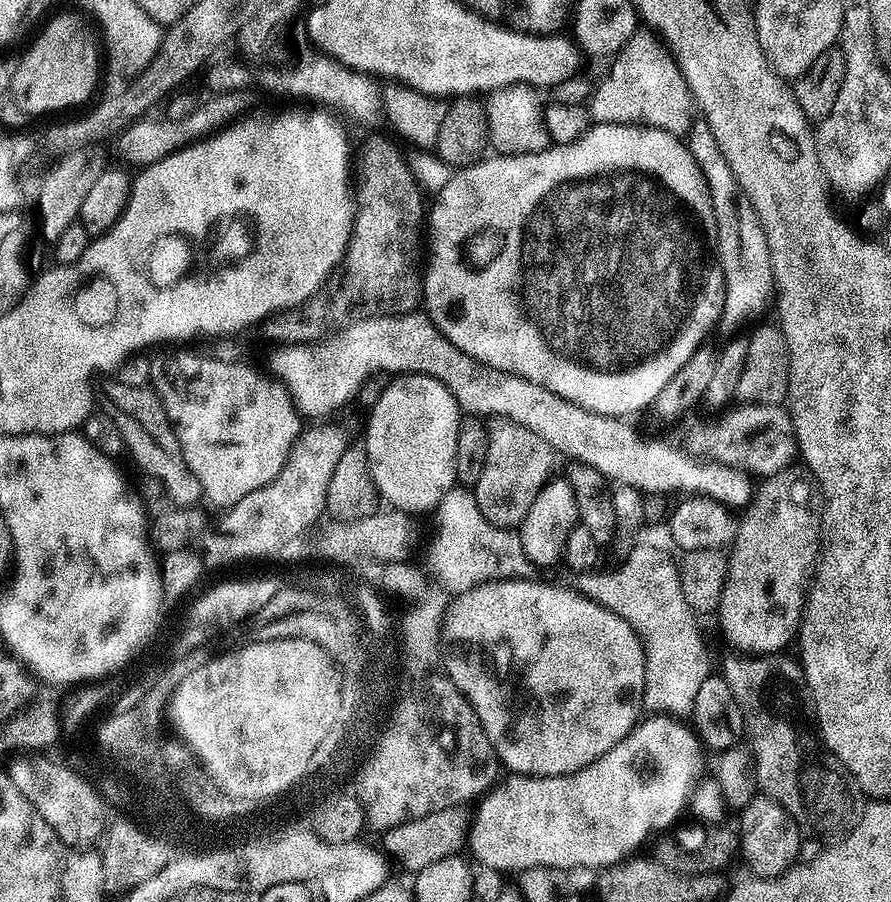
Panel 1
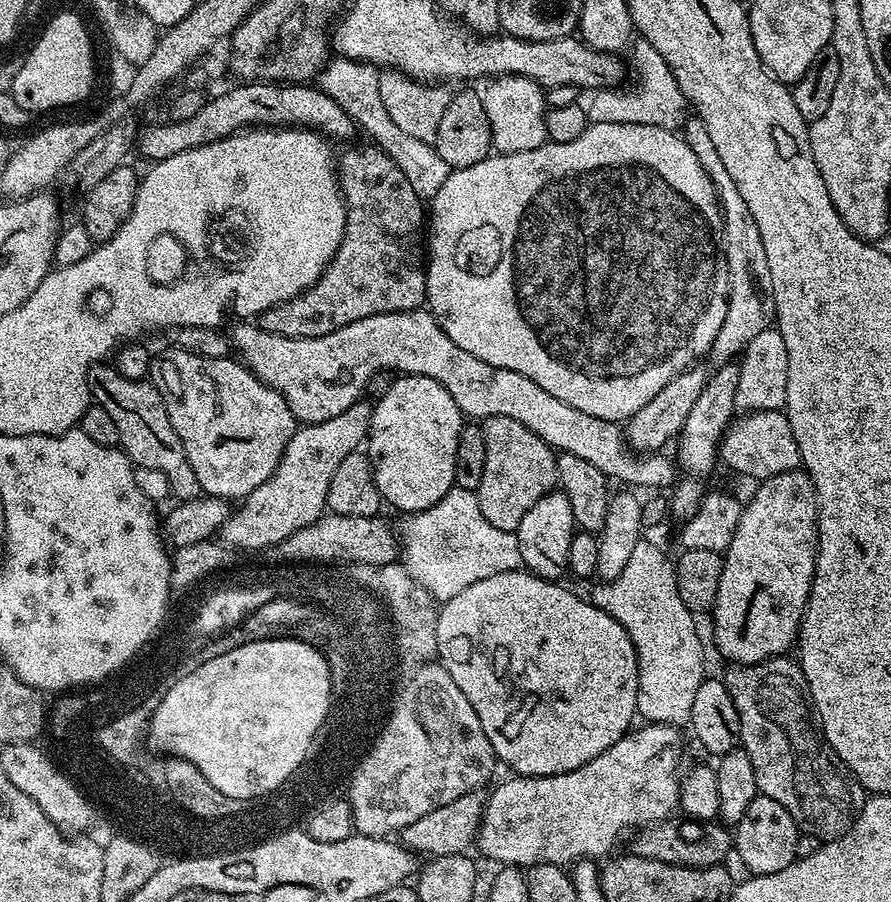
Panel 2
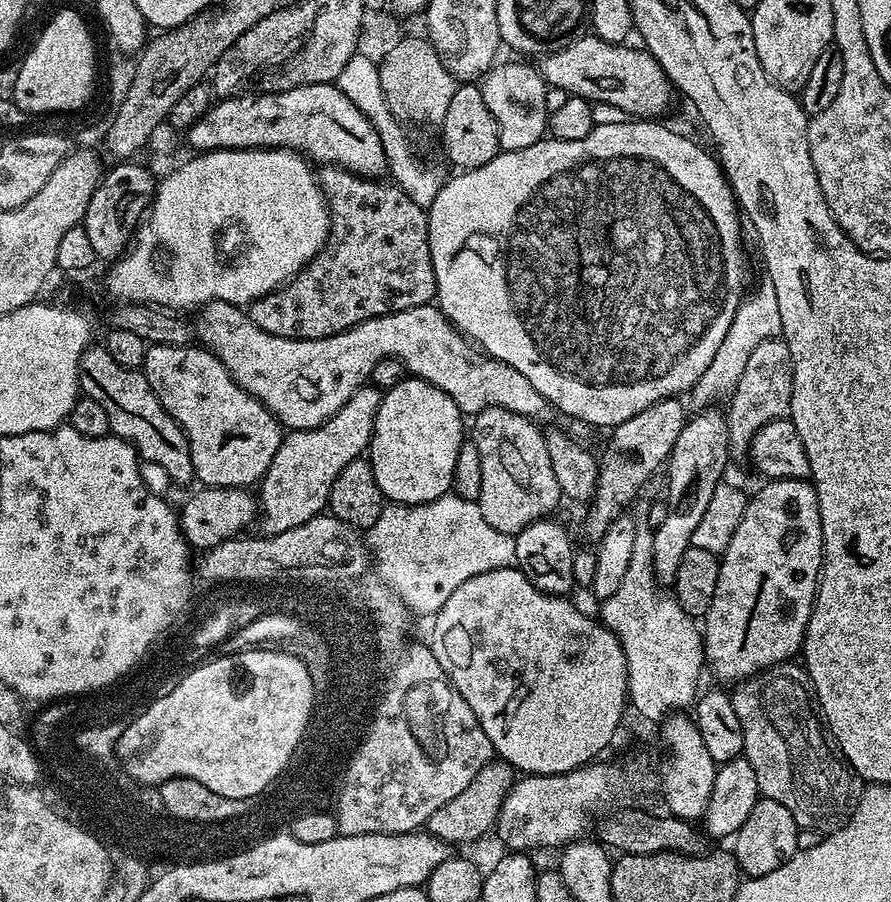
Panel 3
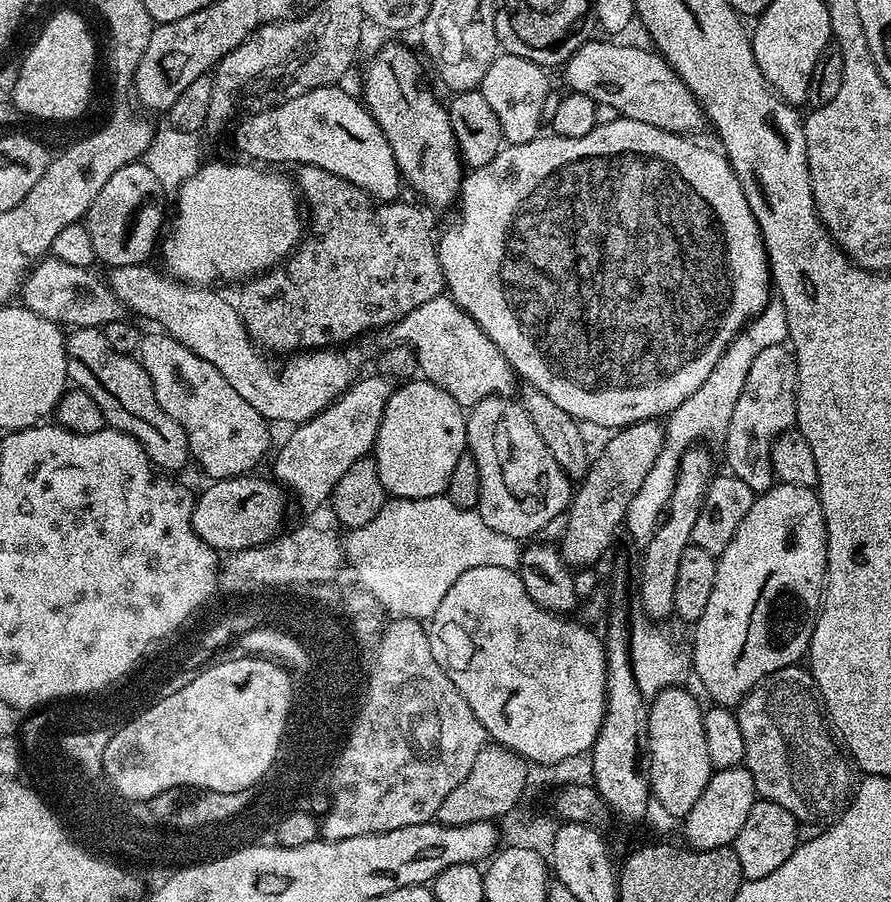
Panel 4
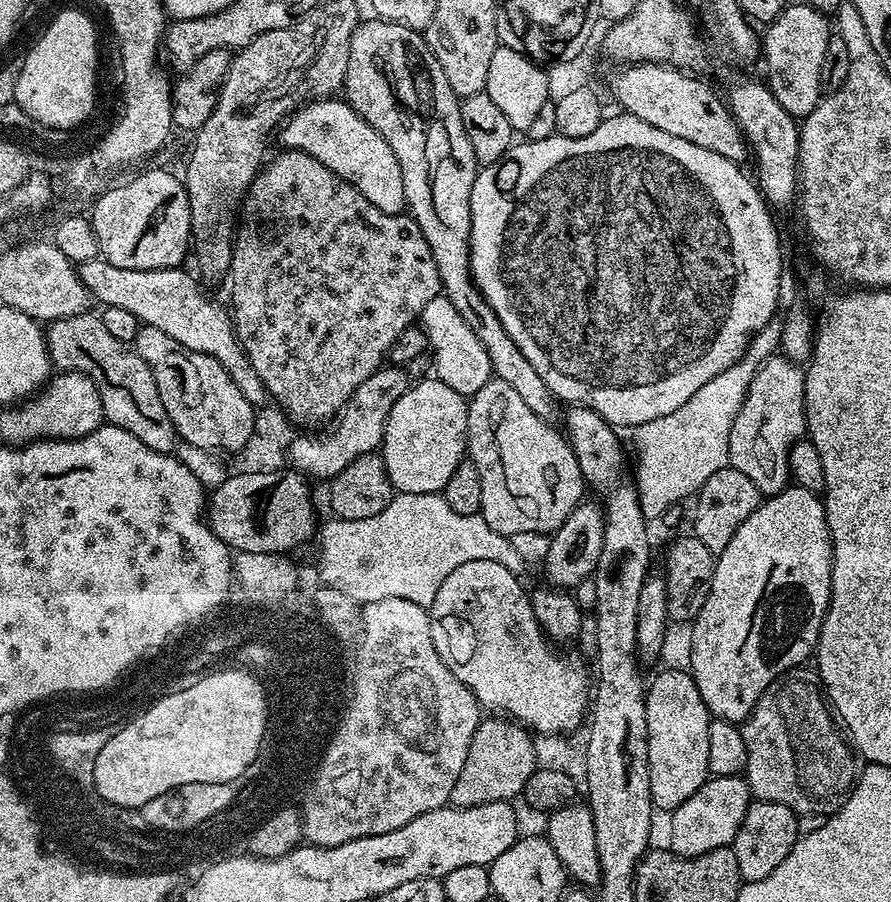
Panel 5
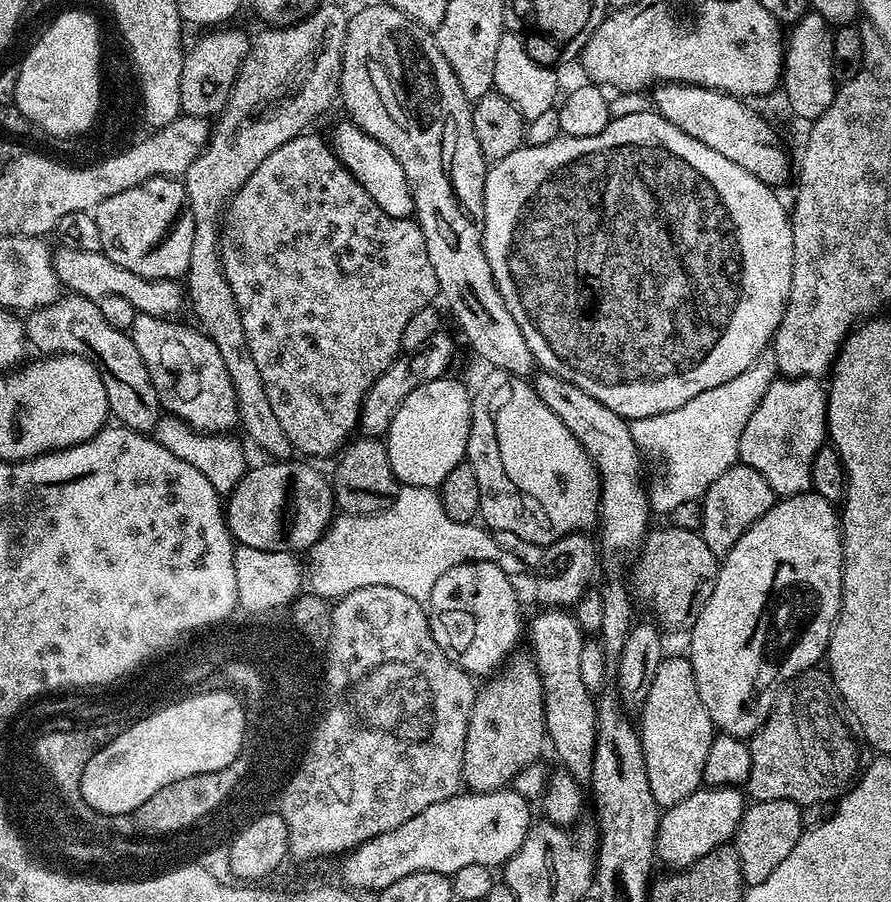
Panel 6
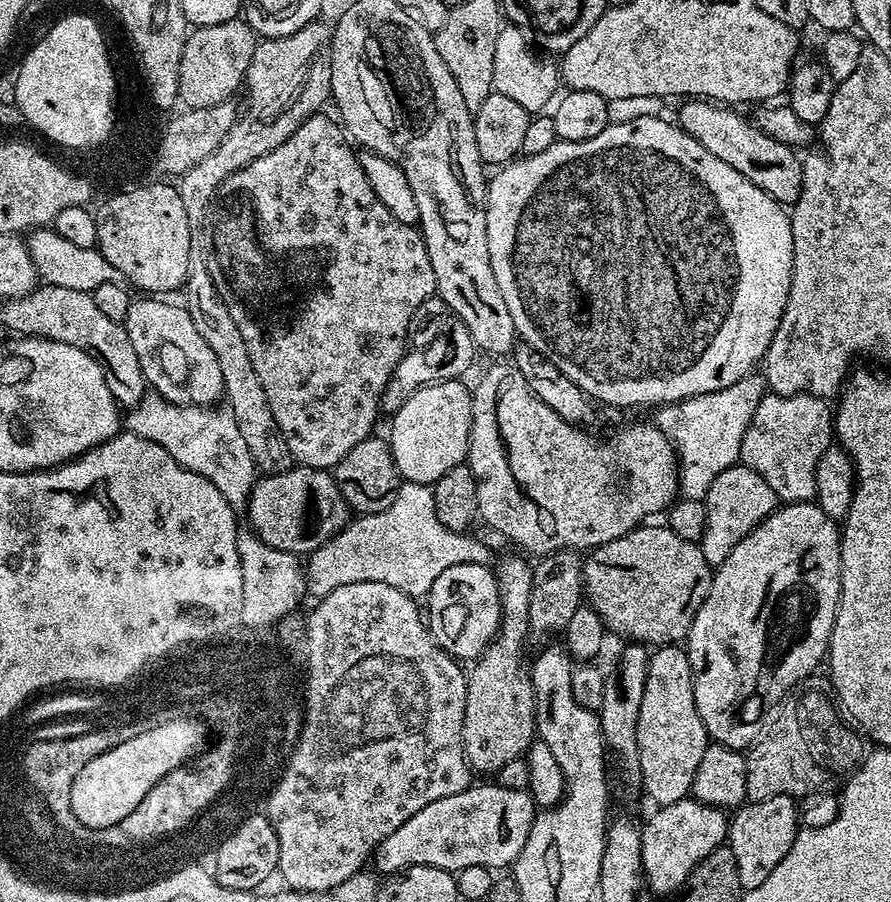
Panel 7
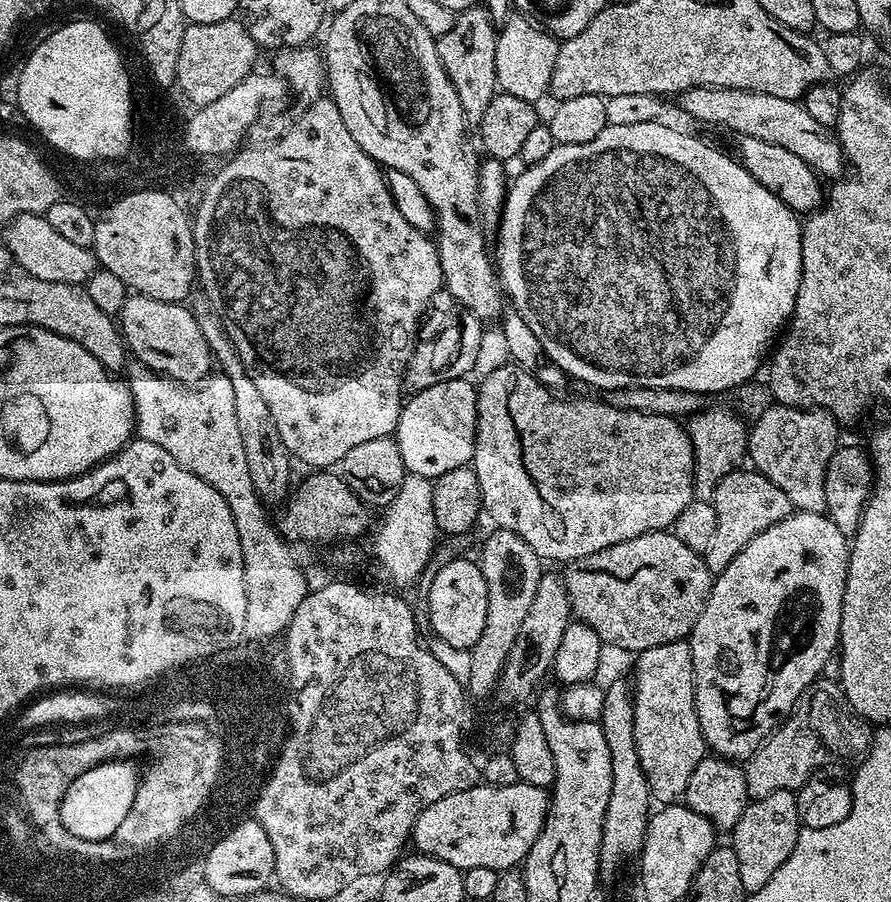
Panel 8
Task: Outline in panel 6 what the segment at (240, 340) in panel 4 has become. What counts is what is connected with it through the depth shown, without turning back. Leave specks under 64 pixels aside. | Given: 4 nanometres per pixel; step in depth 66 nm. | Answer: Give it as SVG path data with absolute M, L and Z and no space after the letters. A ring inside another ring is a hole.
M60 246L53 251L52 265L61 285L69 293L85 296L87 300L98 302L106 298L106 294L118 294L119 297L131 302L137 313L145 312L151 316L165 318L179 317L179 312L186 308L186 292L177 281L147 280L138 274L130 274L130 270L118 266L118 262L110 262L110 258L106 258L106 254L101 251L87 252Z

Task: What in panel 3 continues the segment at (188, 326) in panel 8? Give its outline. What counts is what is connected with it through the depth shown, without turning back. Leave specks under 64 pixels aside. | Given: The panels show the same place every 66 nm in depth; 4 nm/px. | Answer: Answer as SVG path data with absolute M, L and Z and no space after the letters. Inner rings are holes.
M153 344L146 350L142 371L160 405L186 434L190 458L196 471L195 479L201 480L201 485L247 489L263 480L274 454L278 454L282 425L266 405L258 402L258 398L254 398L234 382L226 366L222 366L213 352L203 346Z

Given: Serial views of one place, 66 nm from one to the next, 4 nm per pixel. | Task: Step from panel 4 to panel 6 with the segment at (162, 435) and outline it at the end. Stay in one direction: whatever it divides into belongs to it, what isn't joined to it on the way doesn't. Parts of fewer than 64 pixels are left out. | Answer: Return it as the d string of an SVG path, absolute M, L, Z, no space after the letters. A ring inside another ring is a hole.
M75 294L61 295L50 306L36 308L22 320L24 334L29 345L37 348L44 356L81 356L98 370L102 386L106 386L108 410L121 425L136 432L151 433L162 417L160 399L150 382L146 362L138 354L128 332L118 330L102 318L102 310L95 300Z

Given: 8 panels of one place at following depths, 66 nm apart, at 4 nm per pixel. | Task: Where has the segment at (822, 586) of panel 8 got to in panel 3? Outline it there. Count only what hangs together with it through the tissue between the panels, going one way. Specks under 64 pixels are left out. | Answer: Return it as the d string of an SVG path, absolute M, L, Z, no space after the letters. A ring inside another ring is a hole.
M768 480L748 497L746 514L730 538L730 546L720 556L718 586L710 610L702 618L704 659L720 680L739 682L749 676L791 661L804 647L806 626L816 604L820 567L824 565L822 518L814 486L808 480Z

